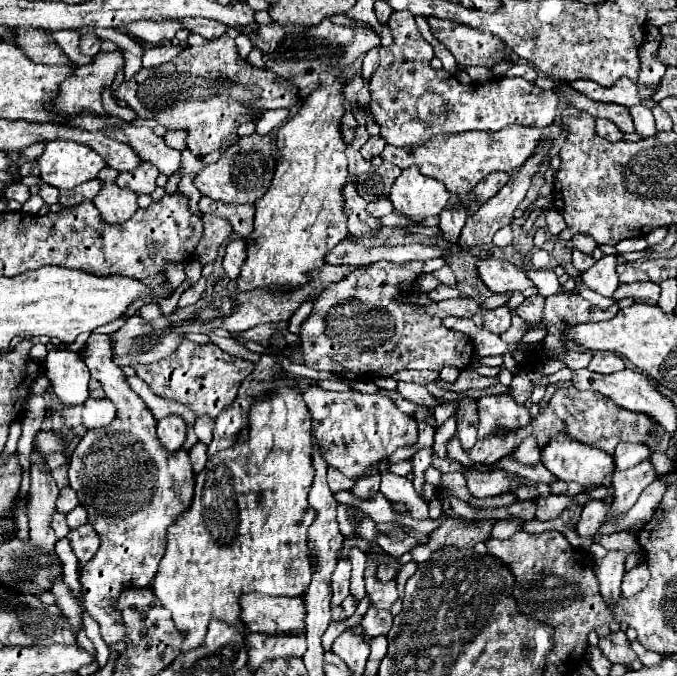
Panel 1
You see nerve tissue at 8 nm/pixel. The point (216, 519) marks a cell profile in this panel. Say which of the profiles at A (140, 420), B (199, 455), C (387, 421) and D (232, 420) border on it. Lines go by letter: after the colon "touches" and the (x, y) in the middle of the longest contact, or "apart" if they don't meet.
A: touches (169, 526)
B: touches (204, 466)
C: touches (309, 412)
D: touches (223, 449)

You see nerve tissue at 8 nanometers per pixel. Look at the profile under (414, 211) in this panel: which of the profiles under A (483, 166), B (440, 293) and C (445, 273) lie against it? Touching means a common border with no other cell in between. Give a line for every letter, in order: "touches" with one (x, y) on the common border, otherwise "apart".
A: touches (429, 177)
B: apart
C: apart

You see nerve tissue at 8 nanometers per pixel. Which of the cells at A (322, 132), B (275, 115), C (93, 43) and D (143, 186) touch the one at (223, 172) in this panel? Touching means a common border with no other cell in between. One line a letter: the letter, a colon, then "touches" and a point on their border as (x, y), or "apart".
A: touches (270, 181)
B: touches (260, 134)
C: apart
D: apart

